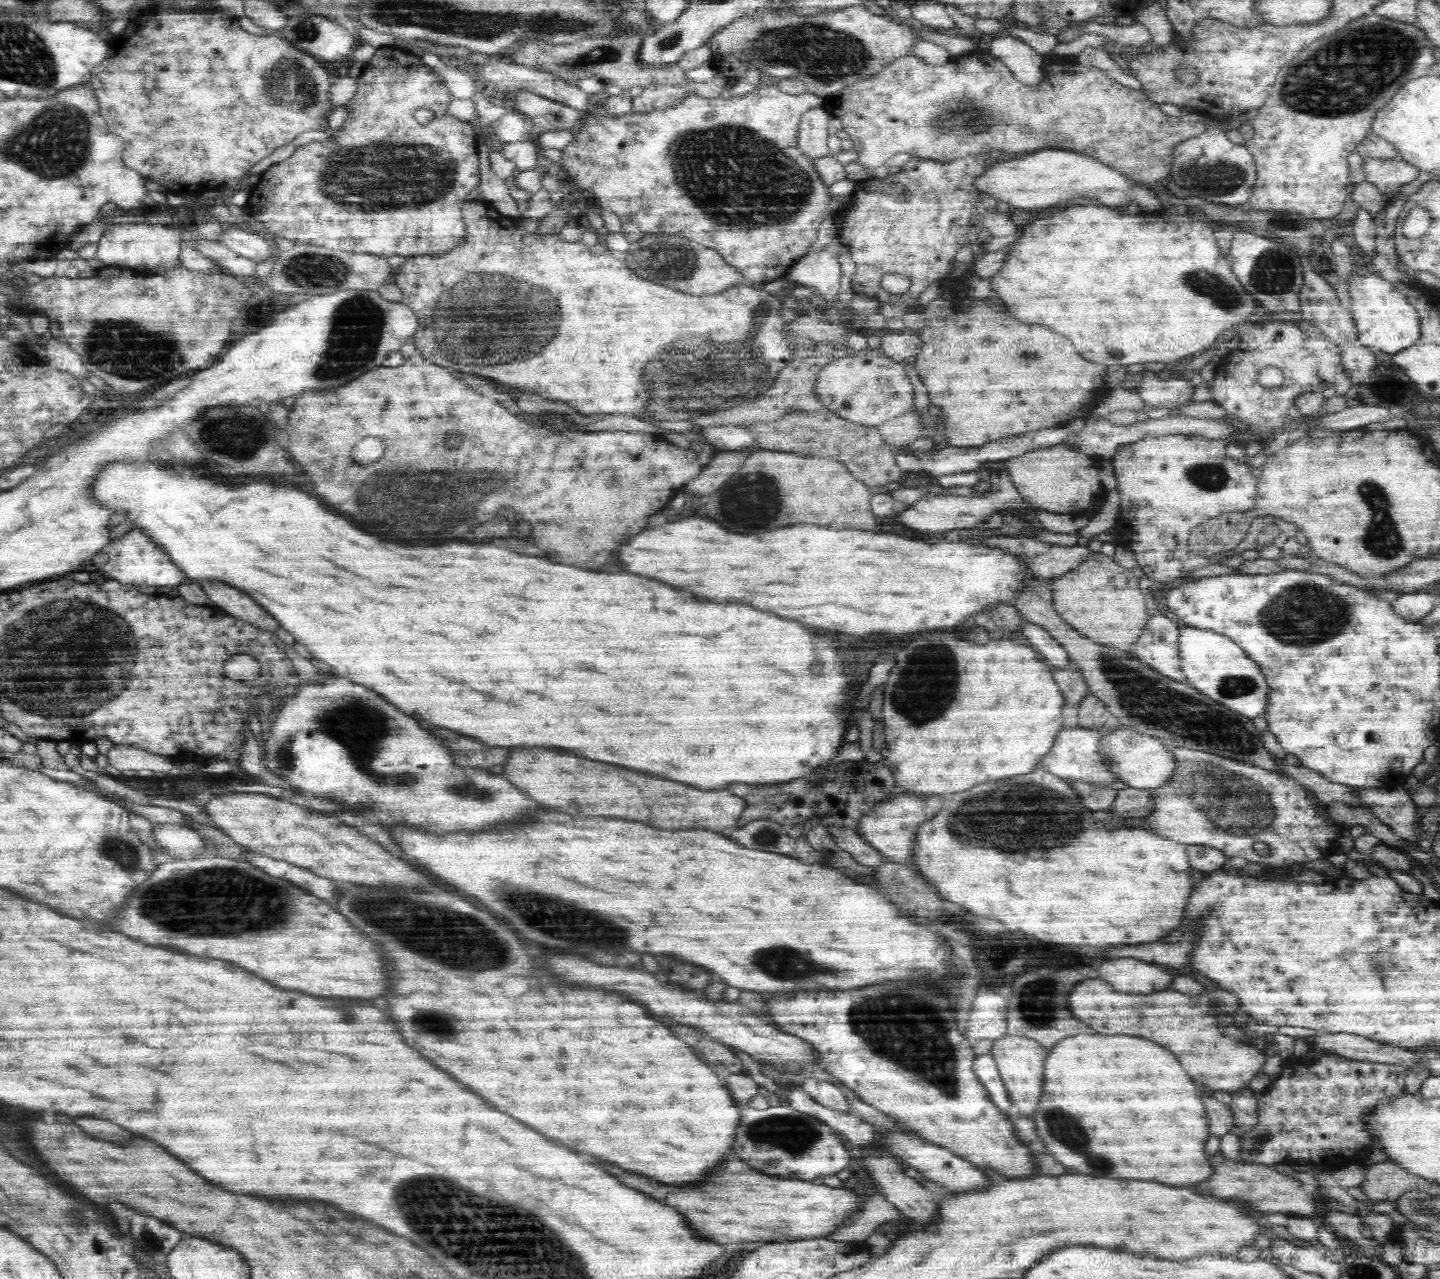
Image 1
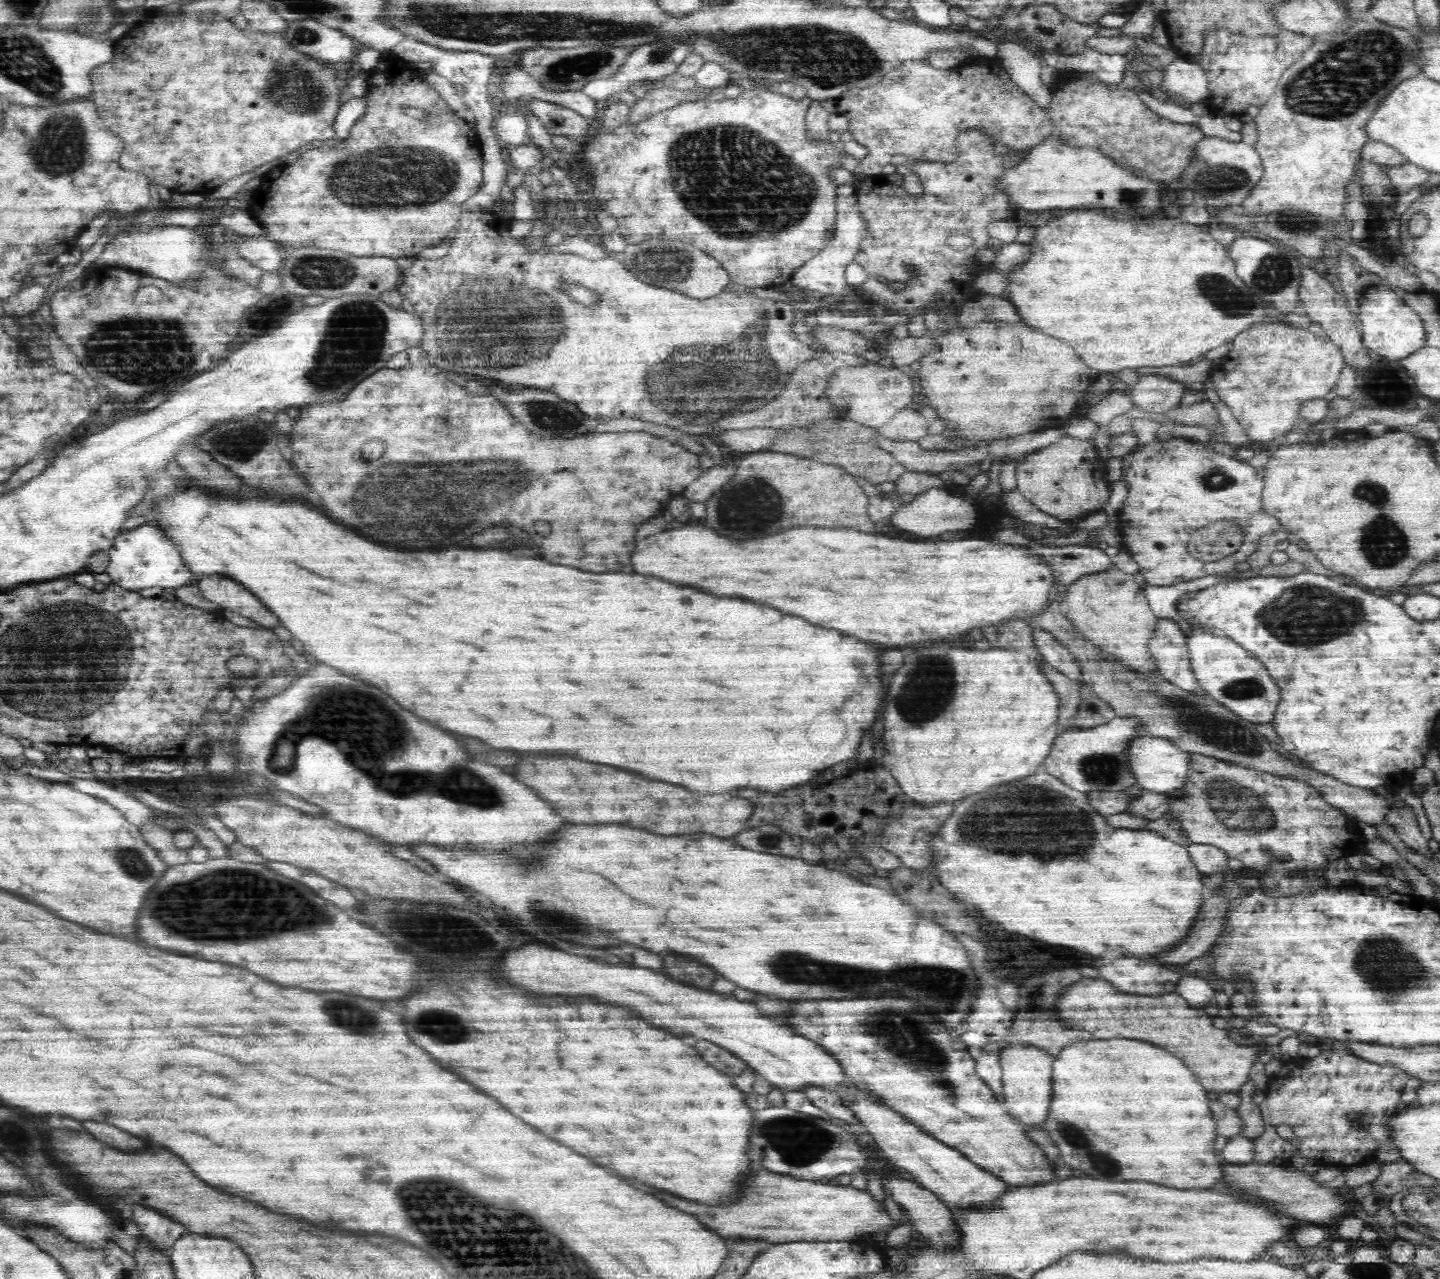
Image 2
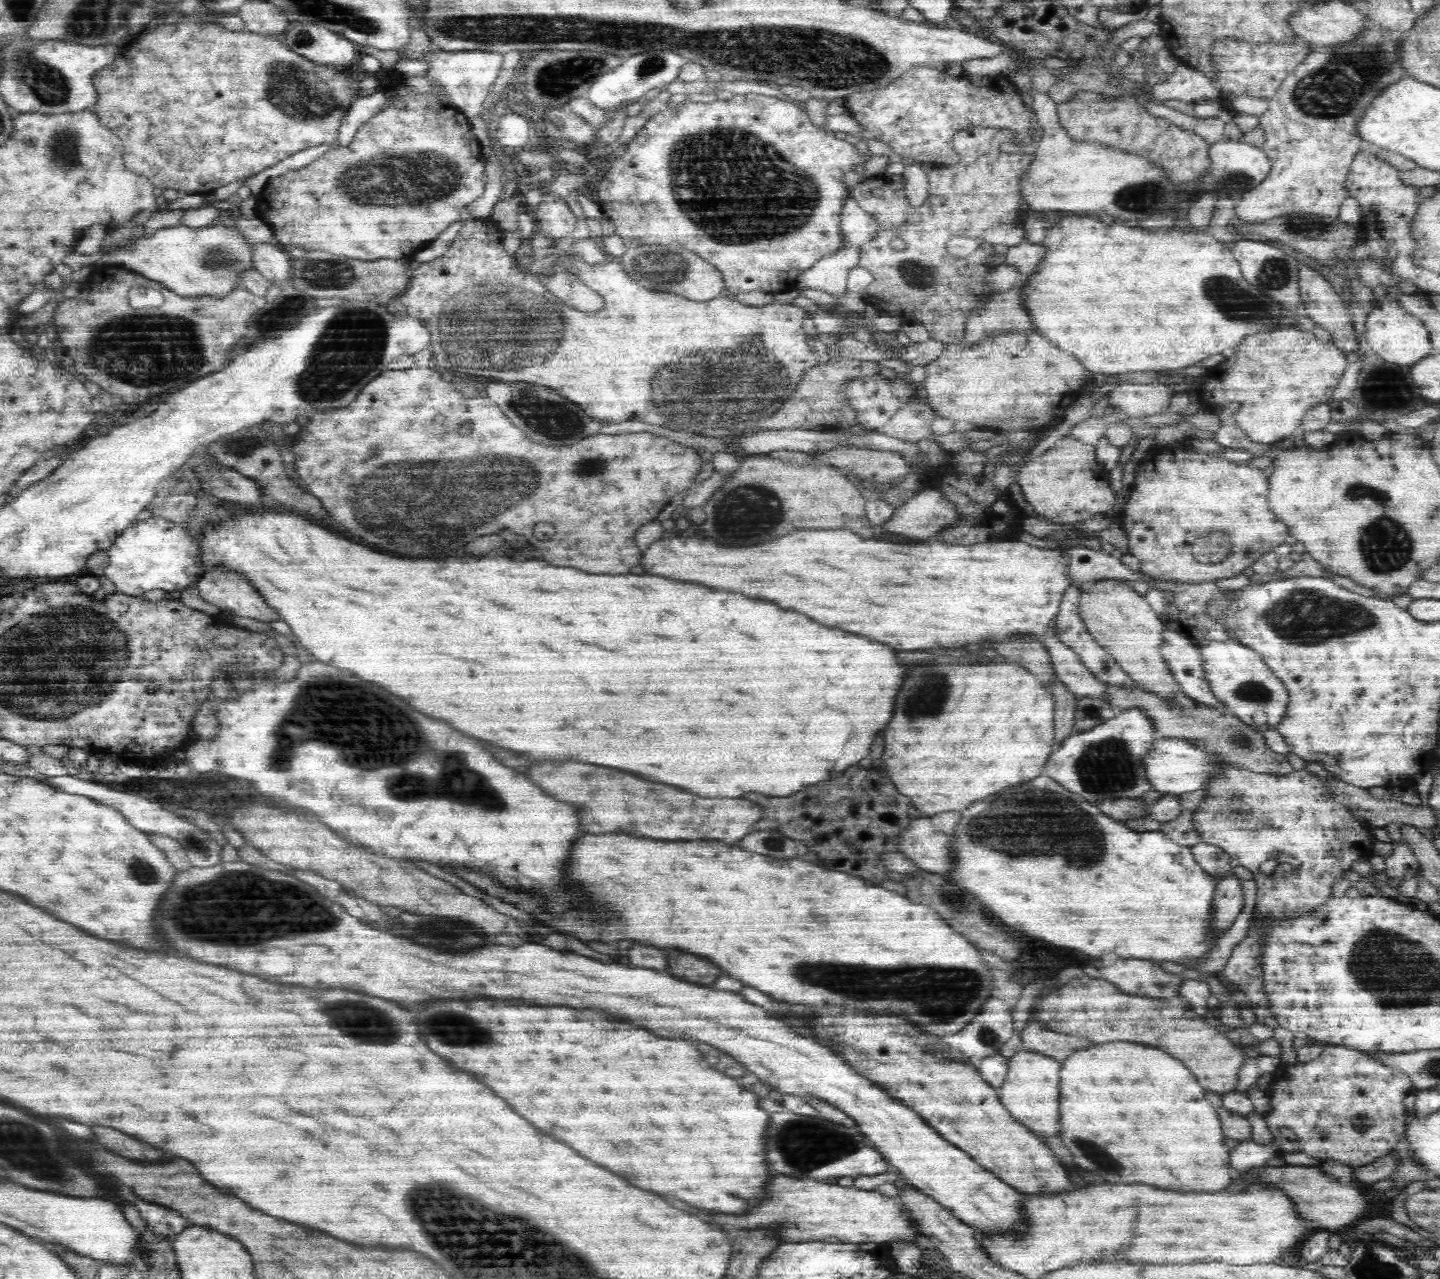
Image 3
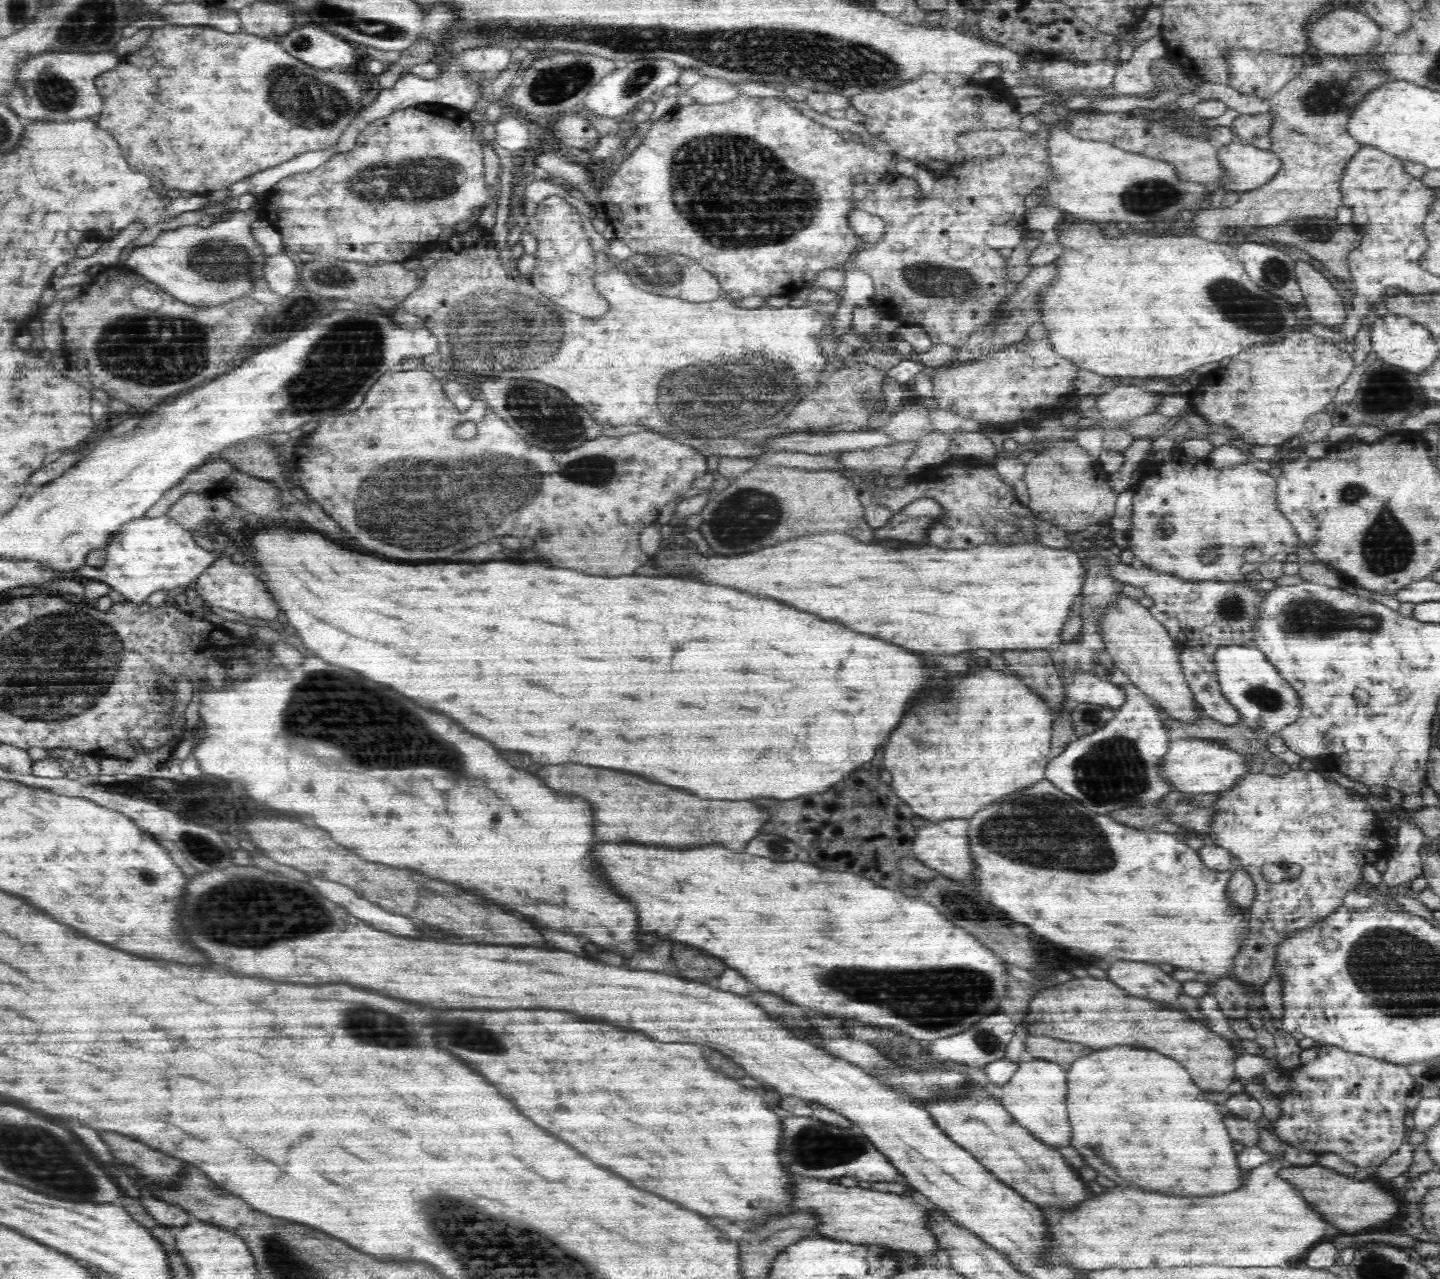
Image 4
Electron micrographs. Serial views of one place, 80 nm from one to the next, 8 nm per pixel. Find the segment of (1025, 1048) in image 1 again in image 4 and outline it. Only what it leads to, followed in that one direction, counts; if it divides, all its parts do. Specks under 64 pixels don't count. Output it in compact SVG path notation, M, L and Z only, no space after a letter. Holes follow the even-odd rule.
M1023 1055L1016 1063L1010 1080L996 1090L1005 1109L1024 1128L1046 1144L1068 1145L1068 1115L1065 1114L1064 1067L1055 1061L1040 1057L1028 1058Z

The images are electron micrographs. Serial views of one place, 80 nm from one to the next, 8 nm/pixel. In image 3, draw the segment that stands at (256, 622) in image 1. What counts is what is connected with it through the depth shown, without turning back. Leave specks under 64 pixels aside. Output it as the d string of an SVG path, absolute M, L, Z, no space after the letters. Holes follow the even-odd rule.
M212 570L200 575L194 584L200 596L215 604L220 610L227 609L240 617L254 618L260 622L280 620L268 604L264 604L262 596L254 592L254 588L234 572L228 570Z

